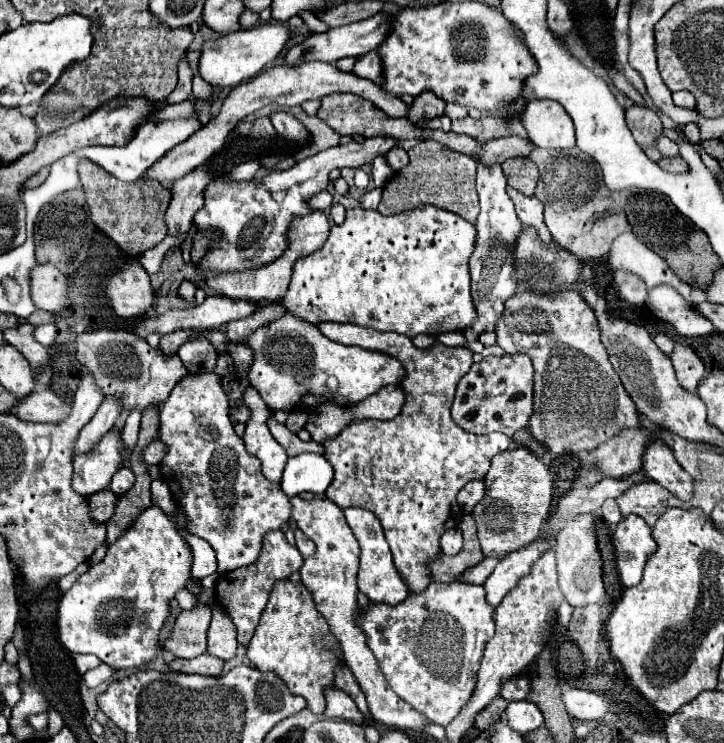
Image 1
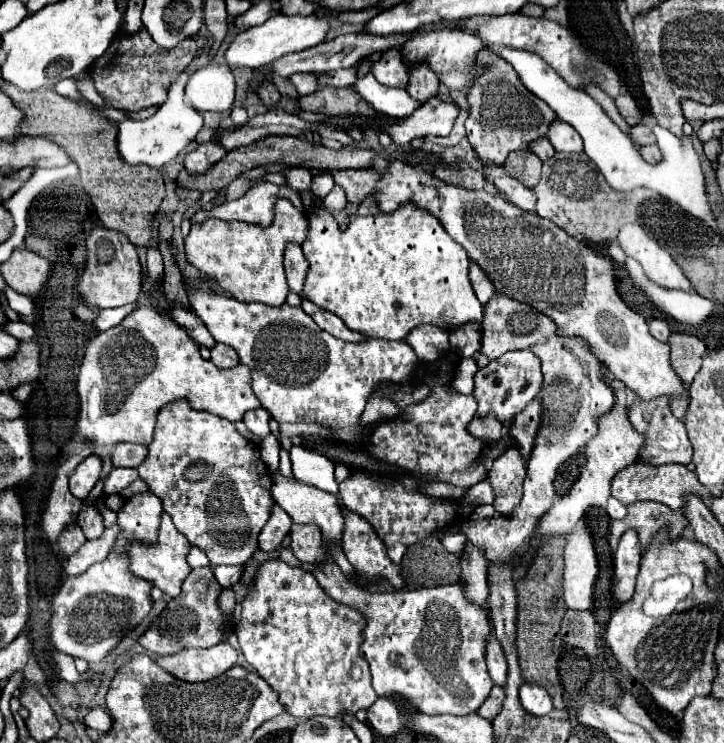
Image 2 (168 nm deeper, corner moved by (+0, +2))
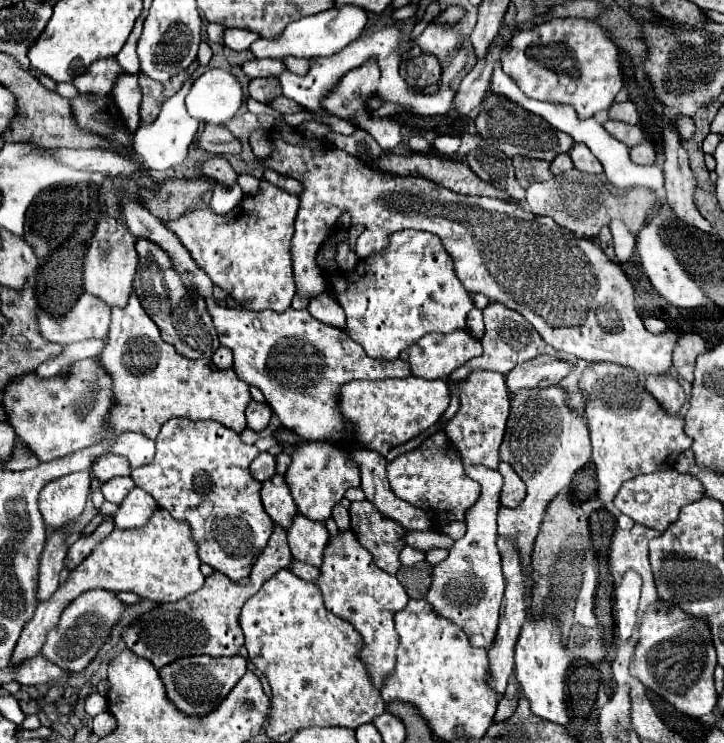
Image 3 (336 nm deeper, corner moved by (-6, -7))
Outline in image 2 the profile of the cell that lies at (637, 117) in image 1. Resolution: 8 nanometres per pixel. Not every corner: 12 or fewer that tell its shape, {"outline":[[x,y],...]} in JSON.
{"outline":[[630,94],[616,96],[622,118],[634,126],[642,112]]}

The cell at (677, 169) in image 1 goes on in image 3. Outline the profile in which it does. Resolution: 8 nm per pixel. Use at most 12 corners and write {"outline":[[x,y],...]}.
{"outline":[[642,143],[630,149],[630,159],[638,165],[652,165],[654,147]]}

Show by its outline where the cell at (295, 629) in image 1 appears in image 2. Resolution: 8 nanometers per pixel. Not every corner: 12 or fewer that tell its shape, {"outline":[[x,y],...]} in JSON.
{"outline":[[258,568],[236,624],[296,718],[378,694],[364,616],[304,568]]}

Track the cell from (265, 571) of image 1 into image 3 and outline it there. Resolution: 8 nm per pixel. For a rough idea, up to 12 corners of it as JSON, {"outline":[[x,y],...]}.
{"outline":[[280,475],[262,483],[262,503],[288,531],[298,509]]}

